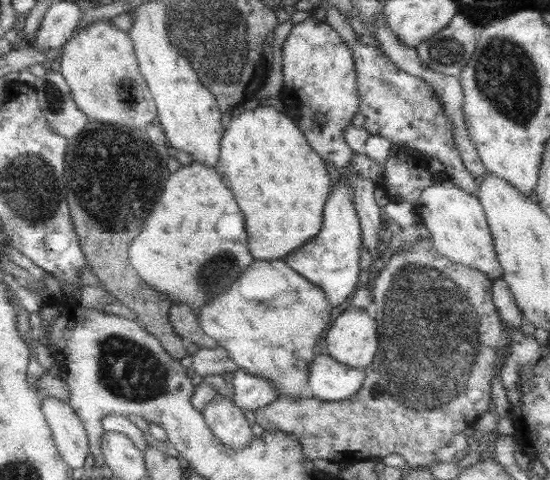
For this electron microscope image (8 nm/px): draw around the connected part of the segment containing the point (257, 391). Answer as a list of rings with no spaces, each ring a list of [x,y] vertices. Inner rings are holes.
[[[244,368],[234,374],[234,400],[246,410],[263,409],[281,397],[279,388],[269,378],[260,377]]]

